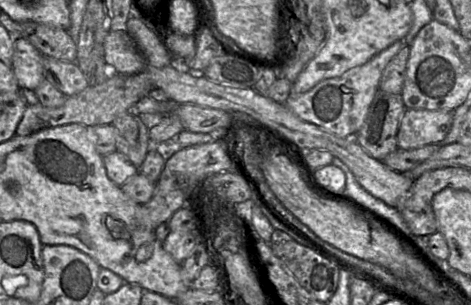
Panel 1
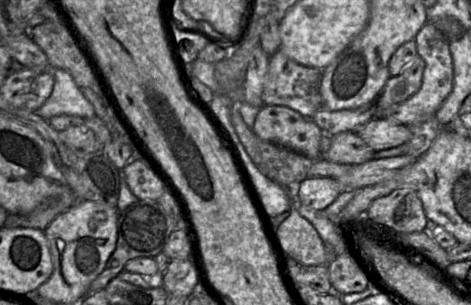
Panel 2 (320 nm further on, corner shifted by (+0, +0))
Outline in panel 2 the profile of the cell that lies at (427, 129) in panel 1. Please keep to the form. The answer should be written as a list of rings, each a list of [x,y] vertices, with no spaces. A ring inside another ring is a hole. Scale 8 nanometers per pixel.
[[[372,118],[355,131],[375,152],[393,148],[410,140],[409,126],[382,118]]]

